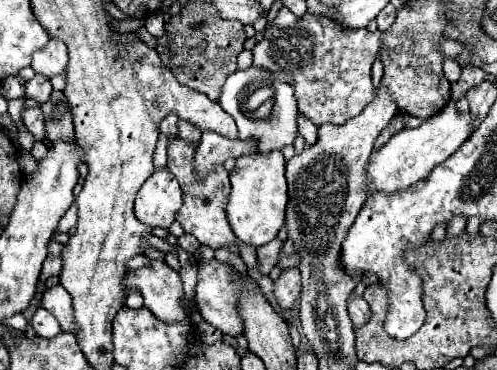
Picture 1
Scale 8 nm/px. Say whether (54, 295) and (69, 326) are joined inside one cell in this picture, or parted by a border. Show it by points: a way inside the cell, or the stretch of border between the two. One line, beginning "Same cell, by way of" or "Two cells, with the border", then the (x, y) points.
Same cell, by way of (59, 311)

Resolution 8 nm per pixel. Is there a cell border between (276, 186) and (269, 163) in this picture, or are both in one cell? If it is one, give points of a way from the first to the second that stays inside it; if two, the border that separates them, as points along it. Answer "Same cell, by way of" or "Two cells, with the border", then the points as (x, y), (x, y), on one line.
Same cell, by way of (270, 176)

